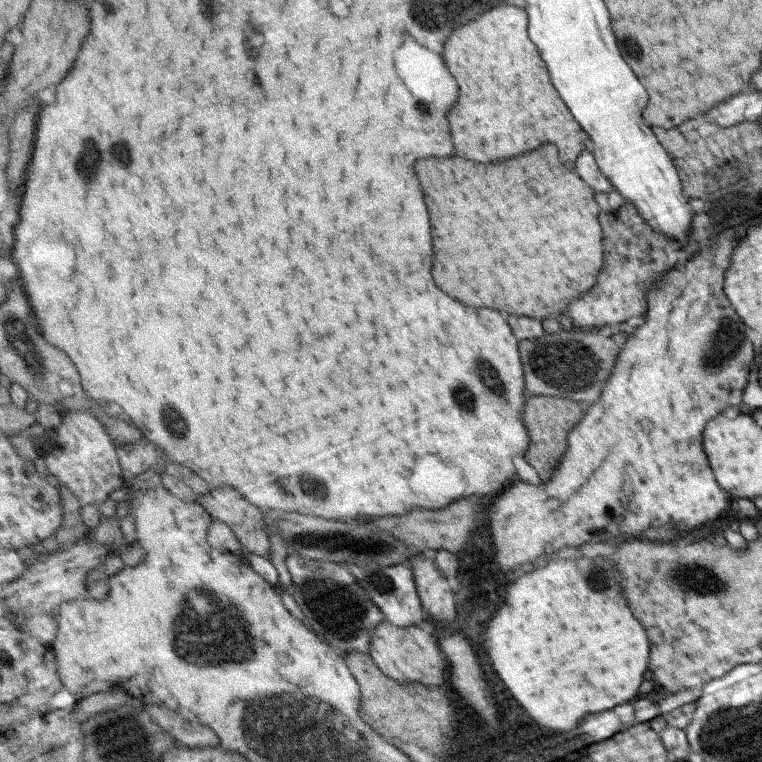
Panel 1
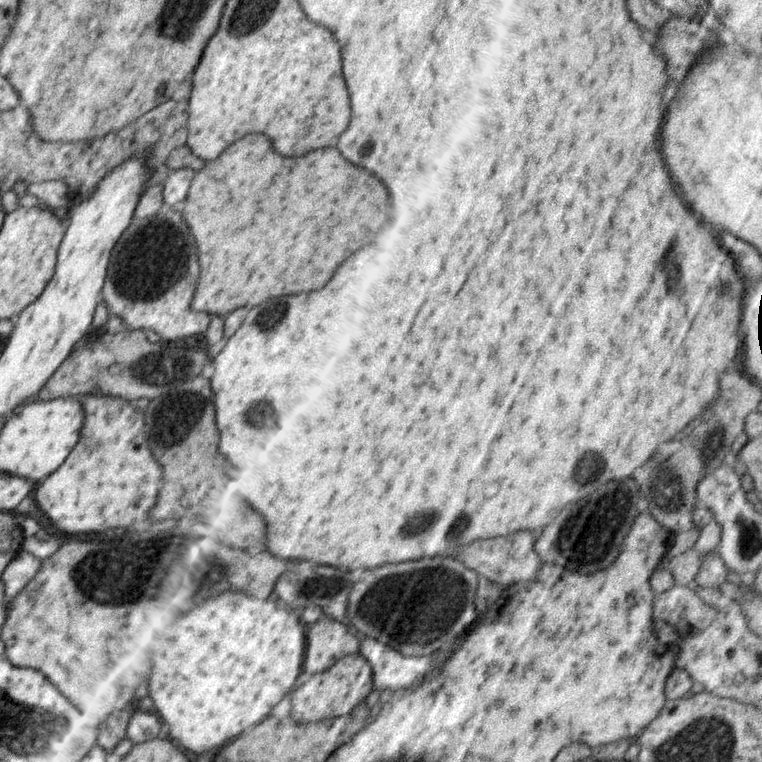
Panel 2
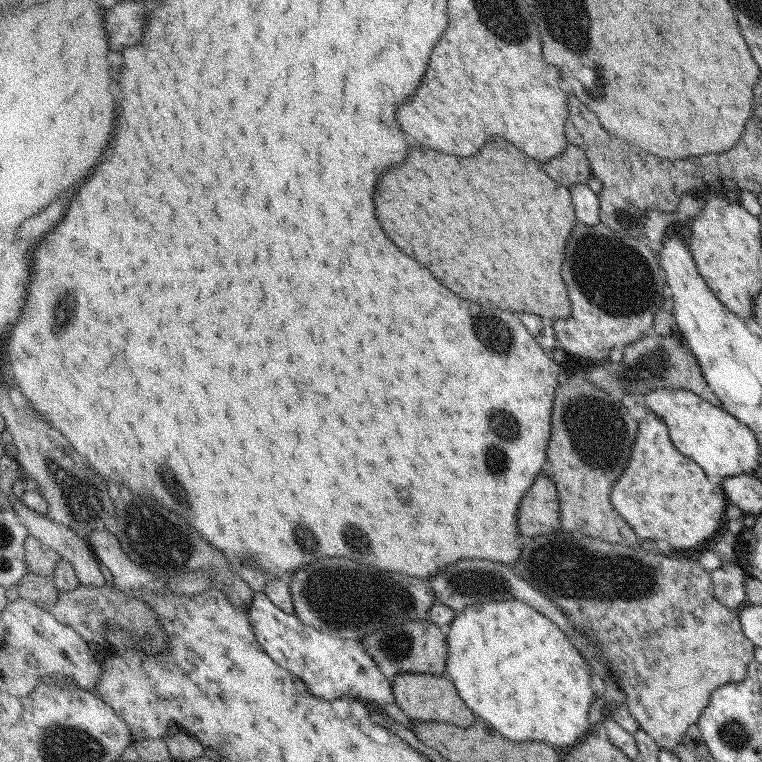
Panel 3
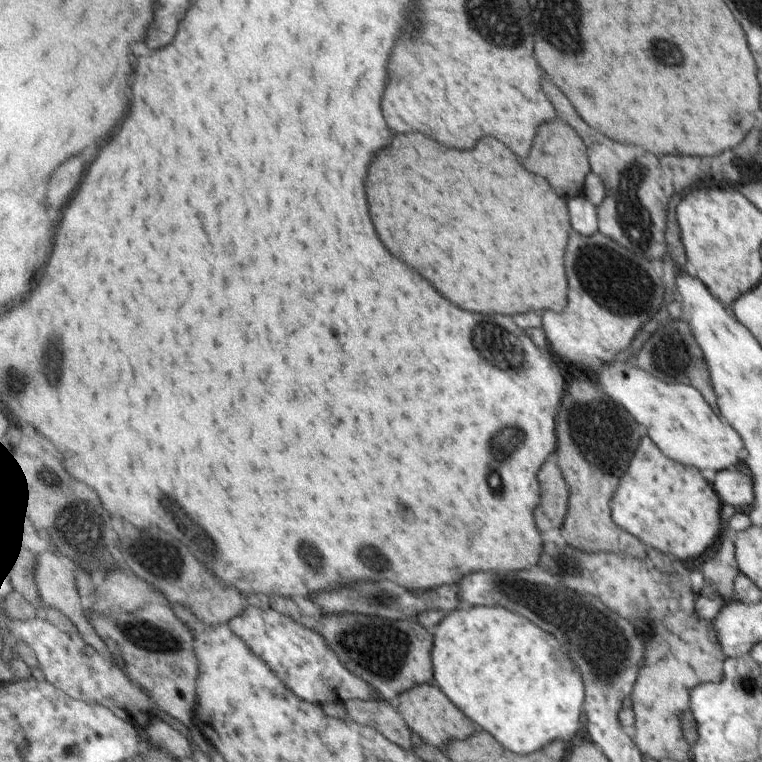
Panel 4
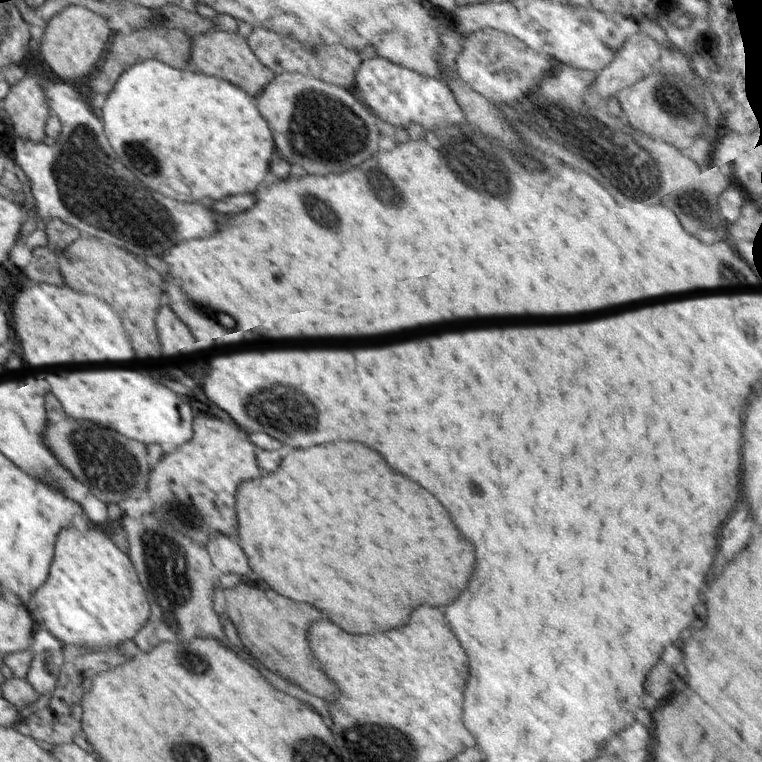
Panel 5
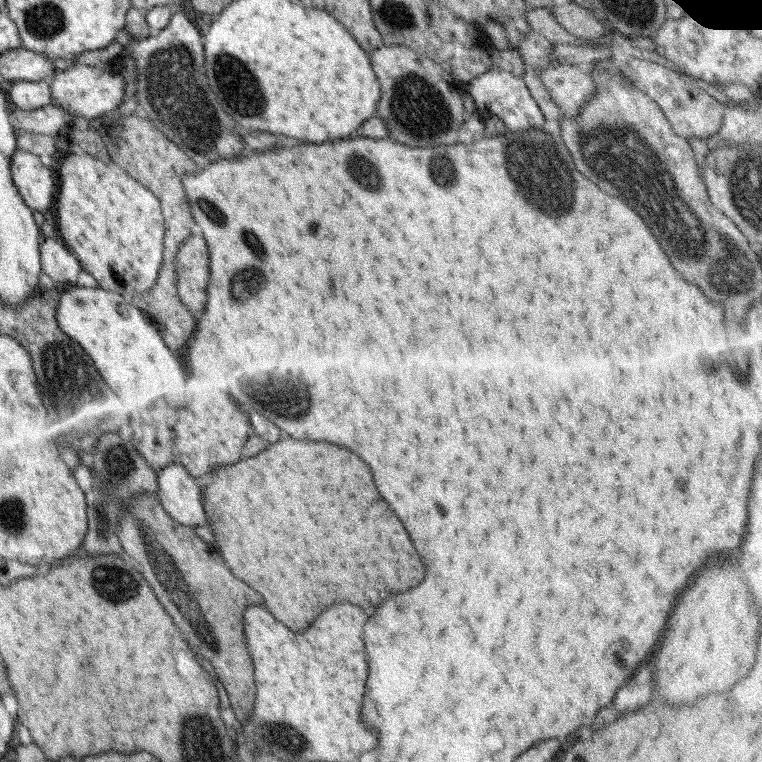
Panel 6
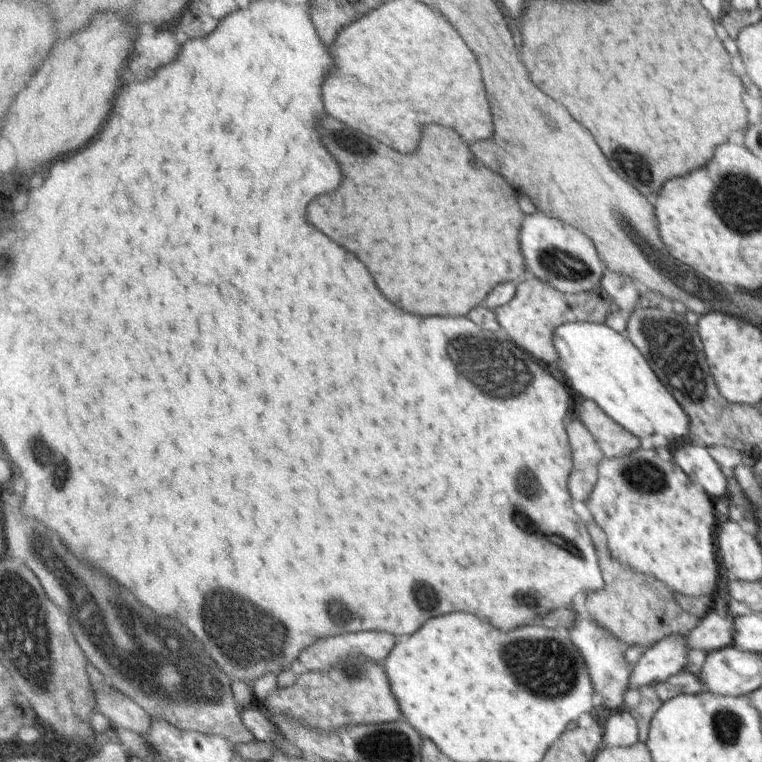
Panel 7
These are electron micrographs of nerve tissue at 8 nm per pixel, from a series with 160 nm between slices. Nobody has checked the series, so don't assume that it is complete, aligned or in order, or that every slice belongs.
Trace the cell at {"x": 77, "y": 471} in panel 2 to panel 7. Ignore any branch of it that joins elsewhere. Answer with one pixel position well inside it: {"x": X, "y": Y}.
{"x": 658, "y": 523}

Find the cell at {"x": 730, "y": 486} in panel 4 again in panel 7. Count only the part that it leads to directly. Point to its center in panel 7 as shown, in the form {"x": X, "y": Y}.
{"x": 696, "y": 462}

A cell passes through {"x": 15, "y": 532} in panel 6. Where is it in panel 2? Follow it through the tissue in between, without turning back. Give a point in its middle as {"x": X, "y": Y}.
{"x": 7, "y": 276}

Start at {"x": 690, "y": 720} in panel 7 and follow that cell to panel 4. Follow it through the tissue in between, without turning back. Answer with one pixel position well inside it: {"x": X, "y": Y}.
{"x": 755, "y": 717}

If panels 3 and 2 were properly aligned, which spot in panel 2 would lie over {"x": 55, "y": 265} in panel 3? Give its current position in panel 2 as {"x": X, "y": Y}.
{"x": 702, "y": 271}

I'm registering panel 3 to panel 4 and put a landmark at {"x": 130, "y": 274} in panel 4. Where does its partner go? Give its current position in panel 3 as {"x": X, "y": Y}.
{"x": 130, "y": 274}

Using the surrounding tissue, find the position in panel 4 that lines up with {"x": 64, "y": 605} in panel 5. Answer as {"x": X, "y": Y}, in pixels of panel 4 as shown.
{"x": 753, "y": 230}

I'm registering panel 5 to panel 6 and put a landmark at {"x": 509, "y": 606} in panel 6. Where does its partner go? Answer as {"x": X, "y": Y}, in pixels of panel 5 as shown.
{"x": 576, "y": 543}

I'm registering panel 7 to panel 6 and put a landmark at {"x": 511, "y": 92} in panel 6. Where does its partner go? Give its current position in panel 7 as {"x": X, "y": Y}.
{"x": 269, "y": 682}

